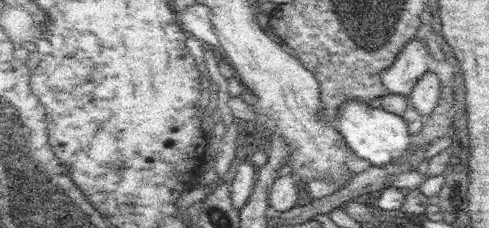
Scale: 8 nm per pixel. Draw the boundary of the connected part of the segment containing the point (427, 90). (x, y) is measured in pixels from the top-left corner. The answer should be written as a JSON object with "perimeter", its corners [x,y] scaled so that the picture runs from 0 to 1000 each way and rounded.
{"perimeter":[[[877,307],[851,351],[834,443],[865,504],[867,522],[875,518],[898,456],[902,377],[896,329]]]}

